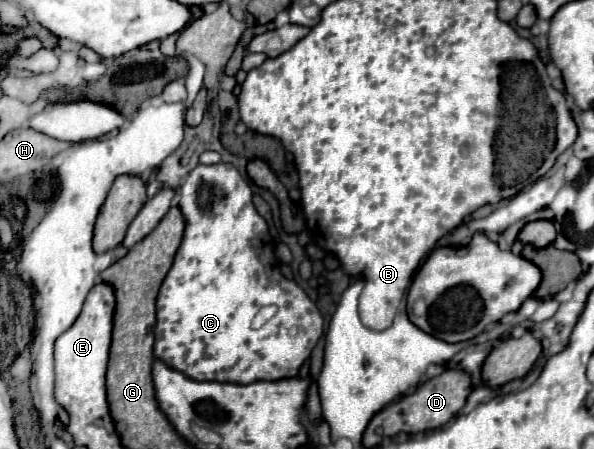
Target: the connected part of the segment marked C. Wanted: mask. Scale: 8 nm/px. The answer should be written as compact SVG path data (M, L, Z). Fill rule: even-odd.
M219 162L219 164L211 164L211 166L205 166L205 164L199 164L193 172L189 172L189 176L185 178L183 186L181 186L181 210L185 214L185 220L187 220L187 228L185 228L185 236L183 236L183 242L175 254L175 262L161 286L161 292L159 292L159 298L157 298L157 324L155 324L155 356L159 360L163 360L167 366L187 374L189 378L193 380L217 380L217 382L237 382L237 384L249 384L249 382L255 382L255 380L281 380L281 378L289 378L289 376L297 376L299 368L303 366L303 362L309 358L311 350L315 348L317 340L321 338L323 334L323 318L317 310L317 306L307 298L307 294L293 282L293 280L287 280L281 272L279 272L279 264L277 264L277 258L275 258L275 252L273 252L273 242L271 242L271 236L269 236L269 230L267 230L267 224L265 220L257 214L253 202L251 202L251 188L249 184L241 178L239 170L233 166L233 164L225 164L225 162ZM263 306L277 306L277 314L267 320L259 330L251 330L251 320L253 316L257 314L259 308Z

